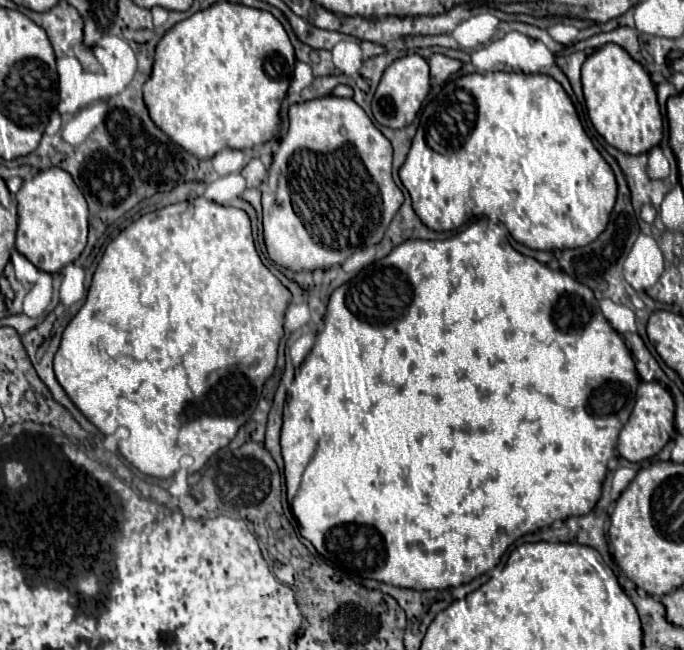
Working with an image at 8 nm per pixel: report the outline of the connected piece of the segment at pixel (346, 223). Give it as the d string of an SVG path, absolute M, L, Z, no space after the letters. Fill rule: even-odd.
M324 96L324 98L314 98L308 102L300 102L300 104L292 104L288 110L288 120L290 120L290 128L286 138L280 142L278 152L274 154L274 166L278 170L278 186L276 186L276 196L274 196L274 204L270 206L270 210L264 210L264 242L268 248L268 254L274 262L290 268L290 270L316 270L316 268L330 268L334 264L342 264L350 254L354 254L360 248L368 248L368 246L376 246L390 220L394 218L394 214L398 212L398 208L404 202L404 194L402 190L394 184L392 180L392 146L388 142L388 138L372 124L372 120L368 118L368 114L352 100L352 98L338 98L338 96Z

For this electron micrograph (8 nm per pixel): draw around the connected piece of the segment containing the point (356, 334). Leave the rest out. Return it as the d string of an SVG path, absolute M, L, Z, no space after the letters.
M479 218L446 240L406 240L400 246L396 246L386 258L364 268L358 276L354 276L350 282L342 284L340 288L336 288L332 292L330 302L328 302L328 312L324 316L324 330L318 332L314 348L310 350L310 354L302 362L302 366L298 368L298 374L296 374L296 378L288 390L288 398L286 398L286 406L284 406L286 422L282 426L282 456L284 456L284 476L286 476L286 488L288 488L288 502L290 502L292 512L300 524L300 534L314 544L318 554L322 554L324 558L332 558L330 562L338 570L348 574L350 578L374 578L374 580L380 580L380 582L386 582L392 586L412 588L412 590L442 590L442 588L452 588L452 586L472 582L474 578L478 578L484 572L488 572L490 568L494 568L498 564L500 556L506 552L506 548L514 540L518 540L522 534L550 526L556 520L566 520L570 516L588 514L596 506L596 502L600 500L602 482L604 482L606 470L608 470L606 464L614 456L612 448L616 448L618 434L626 422L626 416L630 416L630 410L632 410L634 400L636 400L638 384L640 384L640 376L636 374L634 360L632 360L624 340L620 338L620 334L608 324L608 320L600 312L600 306L598 306L598 300L594 298L594 292L588 286L576 282L568 274L564 274L562 270L554 272L548 266L540 264L538 260L516 252L510 246L502 226L490 222L488 218Z

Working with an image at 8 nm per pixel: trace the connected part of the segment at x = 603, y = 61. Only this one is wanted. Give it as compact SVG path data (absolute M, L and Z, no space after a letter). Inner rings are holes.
M602 46L590 54L582 70L582 90L592 126L614 148L646 154L662 140L662 114L648 72L620 46Z

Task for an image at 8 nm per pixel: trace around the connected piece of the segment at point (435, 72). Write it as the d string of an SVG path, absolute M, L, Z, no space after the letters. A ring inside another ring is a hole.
M434 54L430 60L430 78L432 78L432 84L444 84L454 72L458 72L462 68L462 62L460 60L452 60L444 54Z

